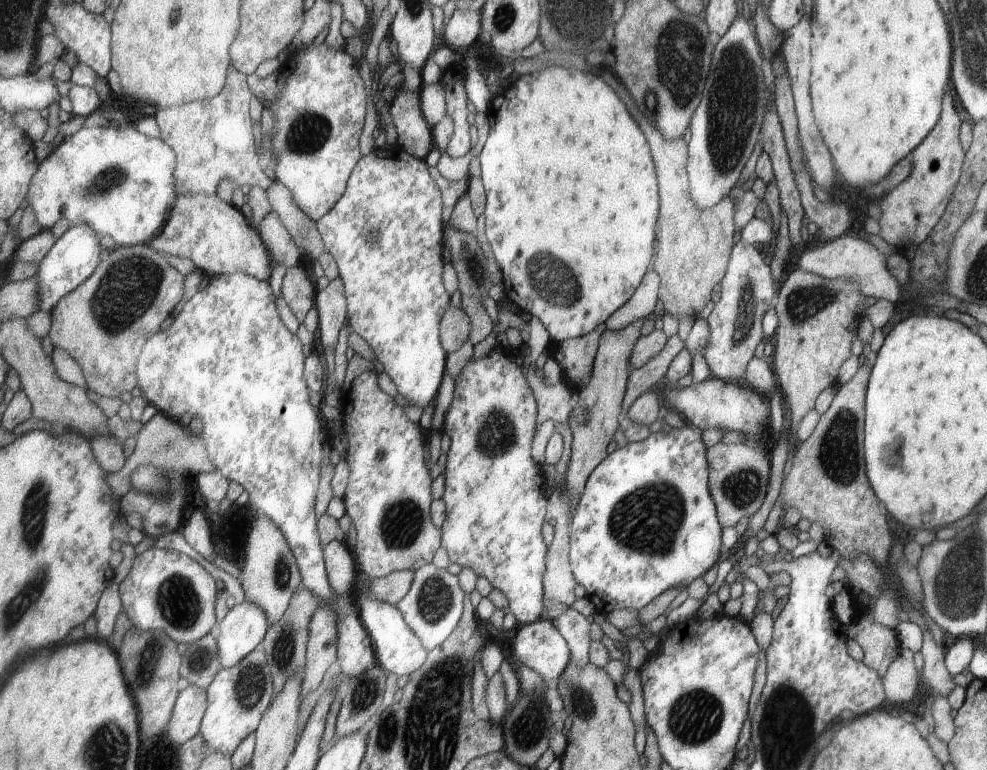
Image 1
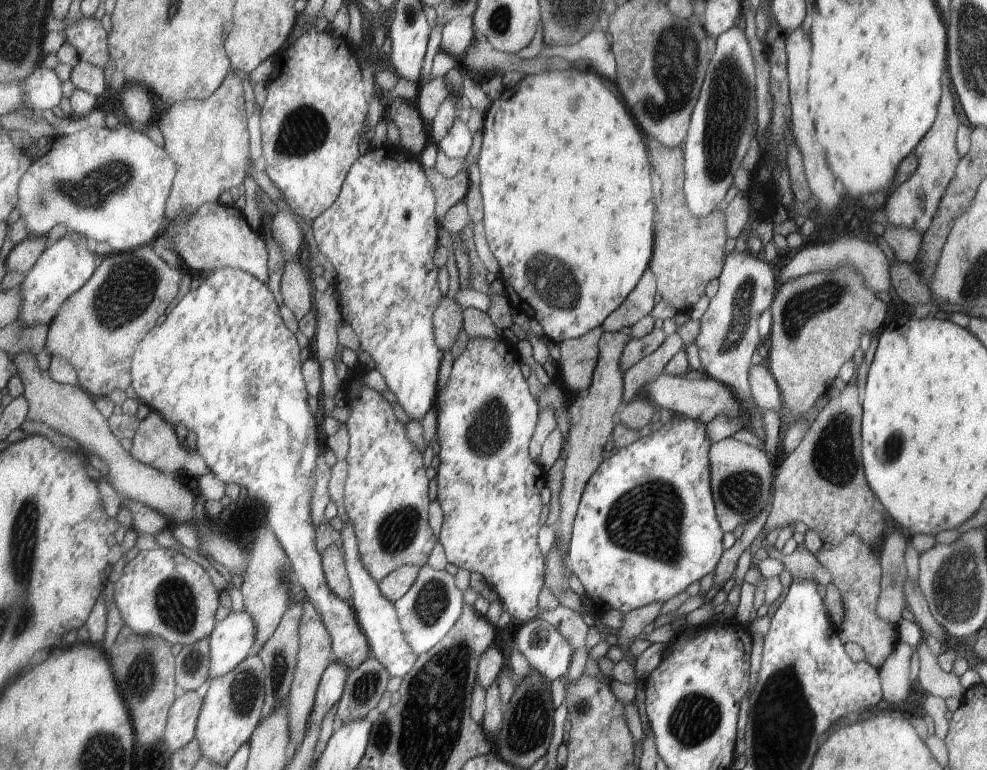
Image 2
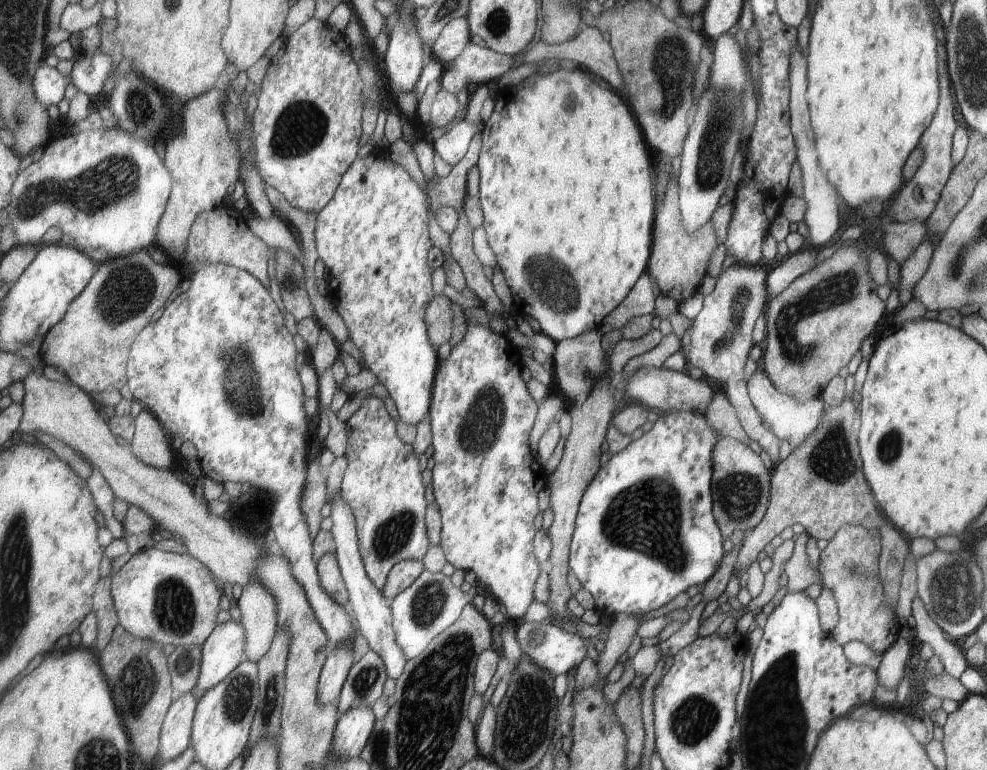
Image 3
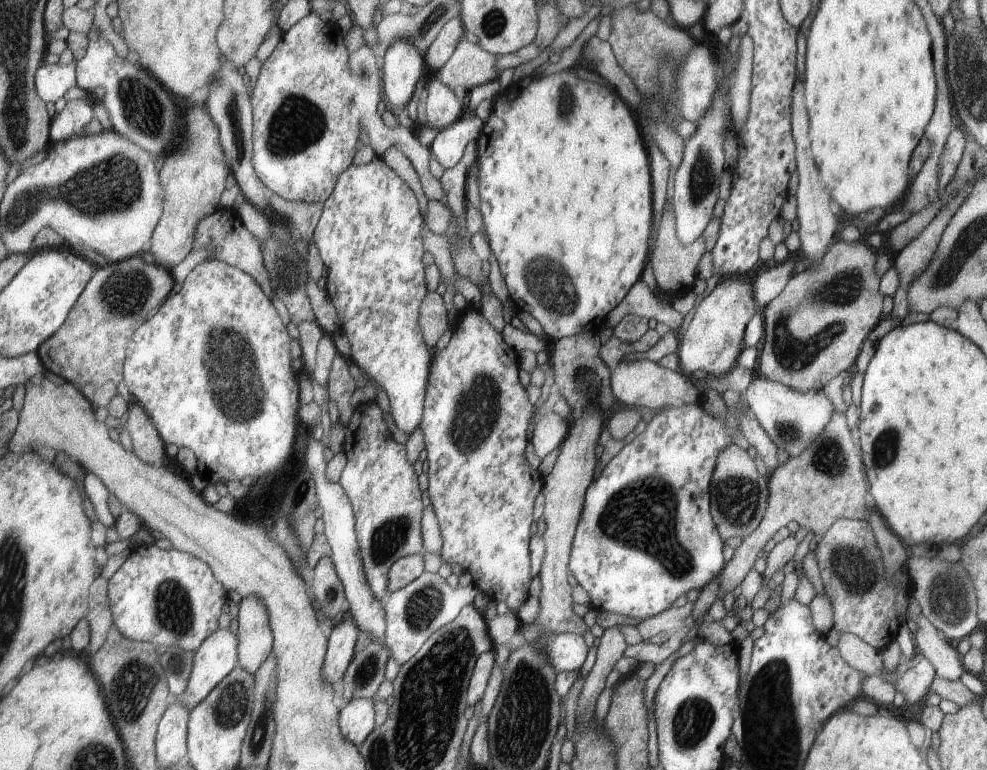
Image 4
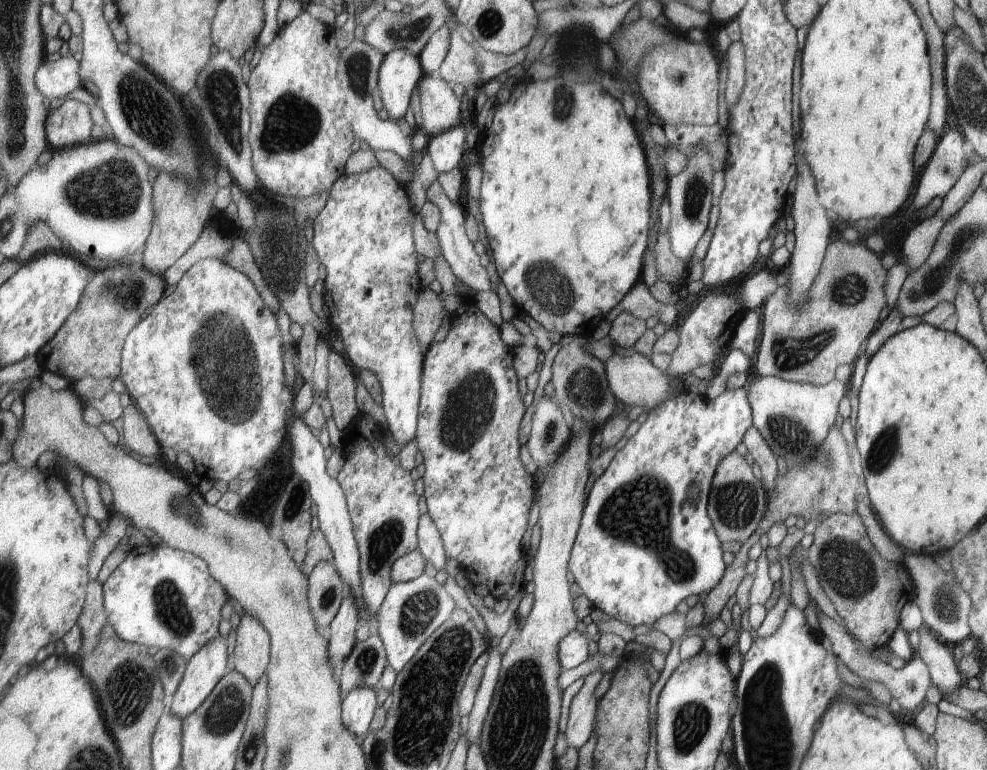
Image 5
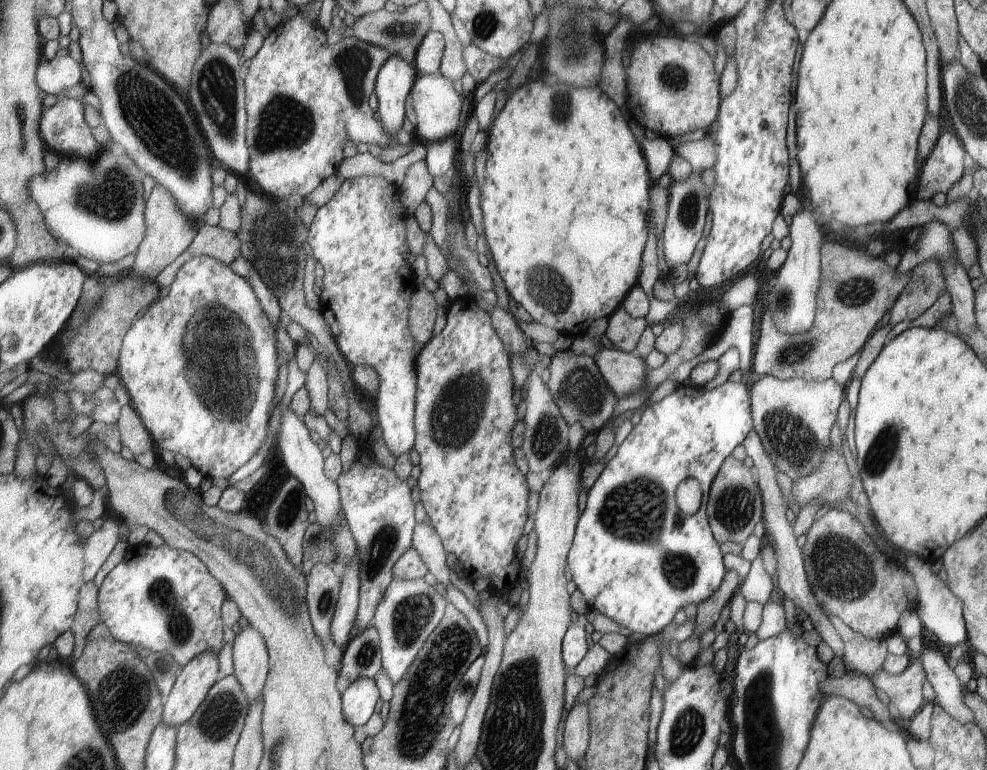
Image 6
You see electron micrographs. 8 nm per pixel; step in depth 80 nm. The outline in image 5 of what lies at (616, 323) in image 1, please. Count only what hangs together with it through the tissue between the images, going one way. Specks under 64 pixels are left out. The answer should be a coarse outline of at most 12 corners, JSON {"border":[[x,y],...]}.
{"border":[[635,284],[607,312],[611,322],[620,312],[644,321],[675,327],[677,310],[653,299],[648,286]]}

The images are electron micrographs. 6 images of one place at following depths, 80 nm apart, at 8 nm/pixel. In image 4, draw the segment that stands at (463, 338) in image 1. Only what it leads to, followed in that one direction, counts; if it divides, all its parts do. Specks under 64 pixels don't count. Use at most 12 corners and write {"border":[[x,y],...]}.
{"border":[[429,291],[420,325],[432,350],[450,330],[449,310],[441,294]]}

